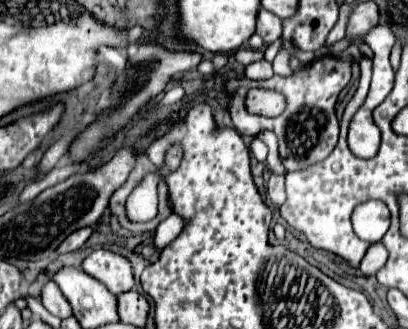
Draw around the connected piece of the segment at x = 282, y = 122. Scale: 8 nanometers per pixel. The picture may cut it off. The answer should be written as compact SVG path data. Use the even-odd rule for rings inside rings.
M325 56L321 60L315 60L307 64L303 70L291 74L289 78L273 76L269 80L231 80L227 82L227 88L233 92L231 104L229 104L229 114L233 120L233 126L239 134L259 134L261 130L271 130L275 132L279 140L279 156L285 164L287 172L293 170L303 170L311 164L317 164L325 160L331 150L337 144L339 138L339 122L335 116L335 102L339 98L339 92L349 84L351 80L351 64L345 60L339 60L335 56ZM253 88L269 88L273 92L281 92L285 96L285 112L277 118L267 118L267 116L257 116L247 112L245 108L245 98L247 92Z

